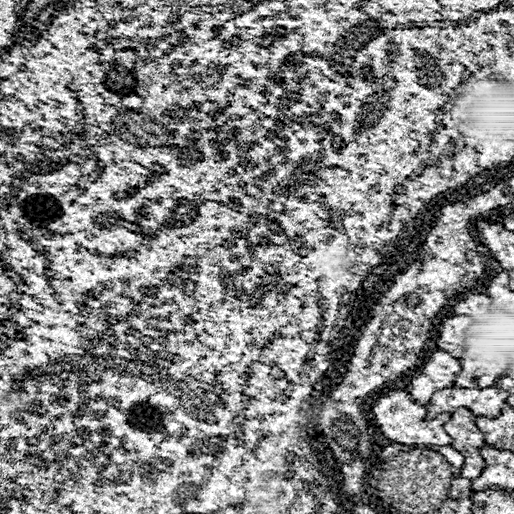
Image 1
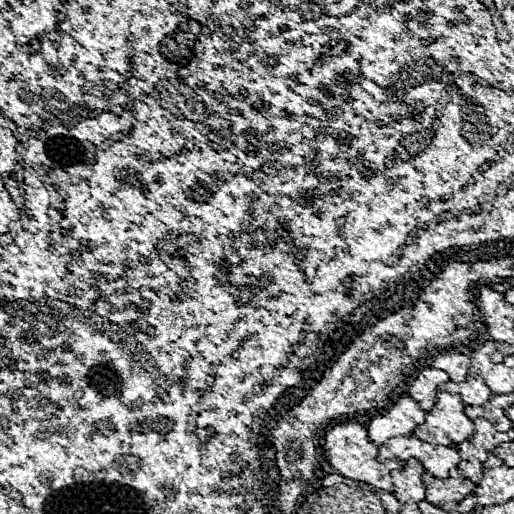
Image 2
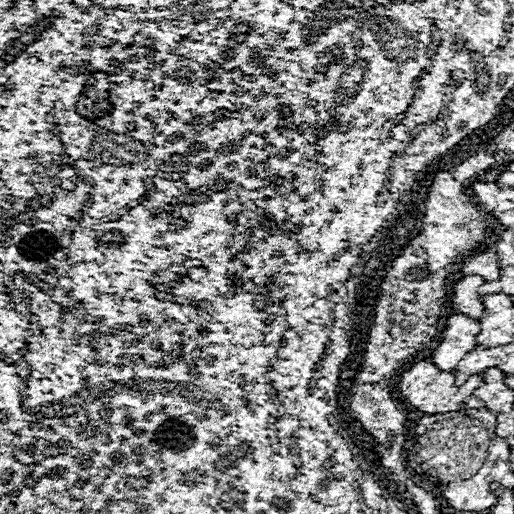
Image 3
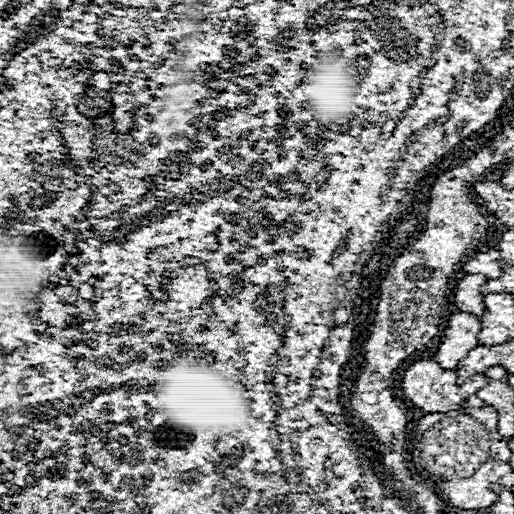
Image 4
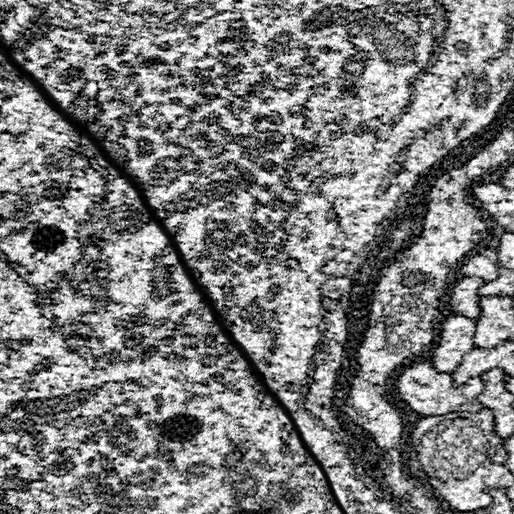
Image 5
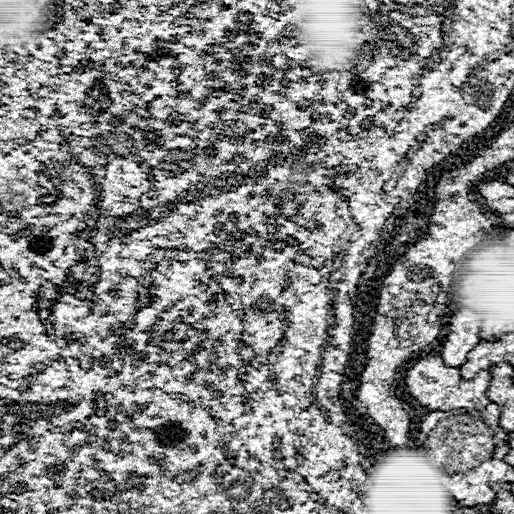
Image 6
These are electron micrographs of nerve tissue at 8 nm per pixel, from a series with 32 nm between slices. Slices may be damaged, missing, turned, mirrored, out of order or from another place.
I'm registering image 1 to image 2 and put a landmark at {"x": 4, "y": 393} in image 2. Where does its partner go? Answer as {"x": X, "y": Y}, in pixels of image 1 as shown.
{"x": 53, "y": 458}

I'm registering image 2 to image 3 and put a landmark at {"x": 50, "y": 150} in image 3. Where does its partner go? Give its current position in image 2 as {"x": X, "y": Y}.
{"x": 118, "y": 70}

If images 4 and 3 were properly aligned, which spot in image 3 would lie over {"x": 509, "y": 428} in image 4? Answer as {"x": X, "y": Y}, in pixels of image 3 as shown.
{"x": 509, "y": 428}

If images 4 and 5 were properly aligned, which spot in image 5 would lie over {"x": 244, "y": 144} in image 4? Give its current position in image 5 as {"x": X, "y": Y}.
{"x": 235, "y": 151}

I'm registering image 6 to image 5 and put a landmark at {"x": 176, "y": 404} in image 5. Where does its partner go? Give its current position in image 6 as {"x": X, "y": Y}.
{"x": 167, "y": 411}

